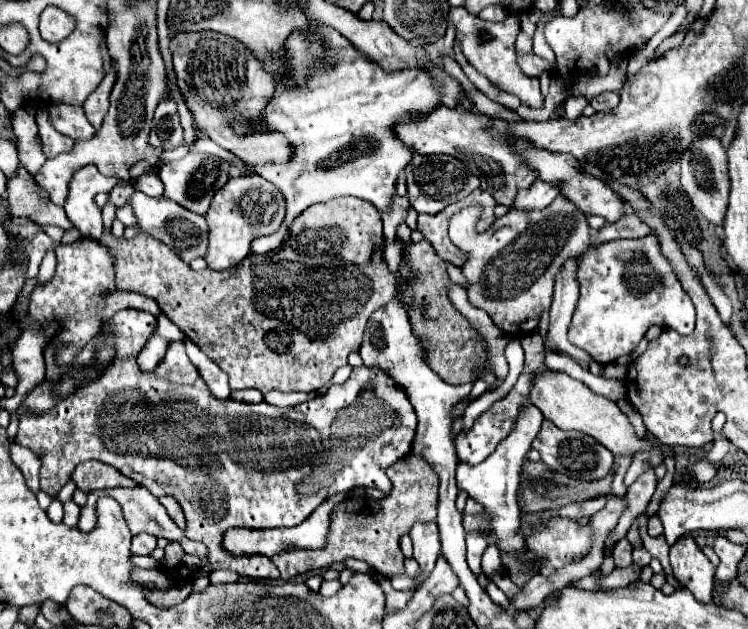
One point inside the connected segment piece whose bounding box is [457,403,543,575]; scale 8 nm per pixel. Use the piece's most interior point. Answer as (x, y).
(494, 483)

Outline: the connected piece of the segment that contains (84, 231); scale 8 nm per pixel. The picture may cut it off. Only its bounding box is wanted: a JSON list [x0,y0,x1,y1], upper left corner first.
[65,165,125,239]

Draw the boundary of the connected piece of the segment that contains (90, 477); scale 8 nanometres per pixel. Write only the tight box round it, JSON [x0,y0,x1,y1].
[71,461,137,491]

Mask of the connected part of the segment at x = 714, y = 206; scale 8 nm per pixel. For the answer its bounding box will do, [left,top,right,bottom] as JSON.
[681,137,729,227]

